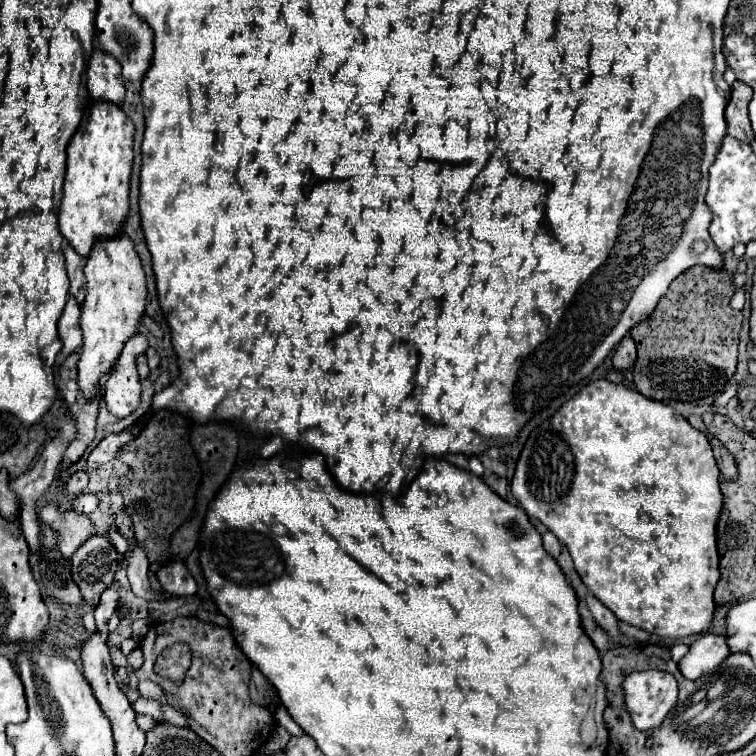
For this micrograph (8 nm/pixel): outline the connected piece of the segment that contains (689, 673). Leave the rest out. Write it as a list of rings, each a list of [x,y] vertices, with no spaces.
[[[703,634],[703,636],[699,636],[699,638],[689,646],[689,652],[679,660],[679,670],[681,670],[681,674],[683,674],[685,678],[697,680],[697,678],[701,678],[703,674],[715,670],[729,654],[731,654],[731,652],[727,652],[727,642],[725,642],[725,636],[723,636],[723,634],[719,634],[719,636],[717,636],[717,634]]]

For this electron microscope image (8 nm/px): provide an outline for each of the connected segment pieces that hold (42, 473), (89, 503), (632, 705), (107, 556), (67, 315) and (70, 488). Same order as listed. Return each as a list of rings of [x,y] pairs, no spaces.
[[[63,416],[63,418],[61,418],[61,424],[59,424],[59,434],[57,434],[57,438],[55,438],[53,442],[47,442],[47,446],[45,446],[41,458],[37,460],[37,464],[35,464],[31,470],[27,470],[23,476],[19,476],[19,478],[15,478],[15,480],[11,482],[11,488],[13,488],[13,490],[17,492],[17,496],[21,498],[21,520],[19,520],[19,524],[23,526],[23,534],[25,534],[25,540],[27,540],[27,544],[29,544],[31,554],[39,552],[39,524],[37,524],[37,518],[35,518],[35,502],[37,502],[37,498],[51,486],[51,482],[53,482],[53,478],[55,478],[55,470],[57,470],[57,466],[61,464],[63,452],[65,452],[65,448],[67,448],[67,440],[71,440],[71,436],[75,436],[75,428],[71,428],[71,420],[67,420],[67,416]]]
[[[79,494],[79,496],[77,496],[77,502],[73,504],[73,508],[75,508],[75,512],[79,512],[79,514],[91,514],[91,512],[97,510],[97,504],[99,504],[97,496]]]
[[[635,672],[623,680],[625,708],[631,724],[639,732],[661,726],[667,712],[677,702],[677,682],[669,672]]]
[[[103,536],[87,538],[71,556],[71,576],[87,604],[99,604],[101,592],[113,582],[117,552]]]
[[[67,300],[63,314],[59,318],[59,338],[63,342],[63,356],[69,356],[81,346],[81,328],[79,328],[79,304],[75,300]]]
[[[77,472],[77,474],[71,476],[71,480],[67,482],[65,490],[67,490],[67,494],[77,494],[77,492],[81,492],[81,490],[87,486],[87,482],[89,482],[87,472]]]

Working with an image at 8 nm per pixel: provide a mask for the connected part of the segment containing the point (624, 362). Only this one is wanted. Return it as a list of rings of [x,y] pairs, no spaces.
[[[627,334],[627,336],[619,342],[619,346],[615,348],[615,354],[613,354],[613,368],[615,368],[615,370],[627,370],[627,368],[633,366],[635,358],[637,358],[635,342],[633,342],[633,338]]]

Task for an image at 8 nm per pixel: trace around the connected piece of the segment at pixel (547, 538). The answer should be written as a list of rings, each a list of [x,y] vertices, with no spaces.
[[[545,532],[543,534],[543,546],[545,546],[545,550],[557,560],[559,558],[559,552],[561,552],[561,544],[559,544],[559,540],[551,534],[551,532]]]

